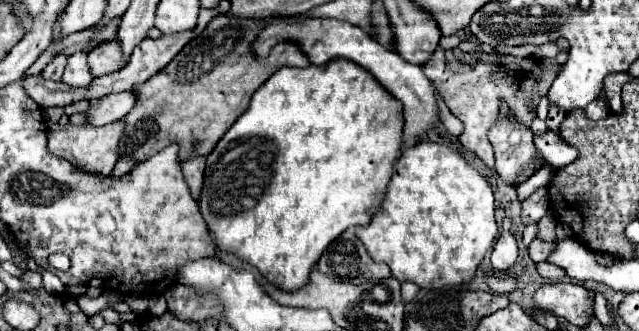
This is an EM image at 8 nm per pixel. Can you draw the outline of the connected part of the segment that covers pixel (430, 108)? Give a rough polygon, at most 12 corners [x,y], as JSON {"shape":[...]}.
{"shape":[[272,20],[258,56],[298,40],[310,62],[356,62],[402,102],[402,150],[440,120],[422,68],[350,22]]}

